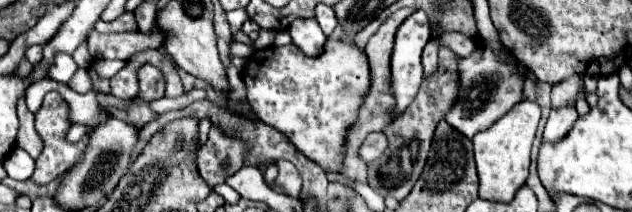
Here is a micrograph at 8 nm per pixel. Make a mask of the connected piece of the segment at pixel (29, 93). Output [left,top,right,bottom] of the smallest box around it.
[26,79,52,113]

